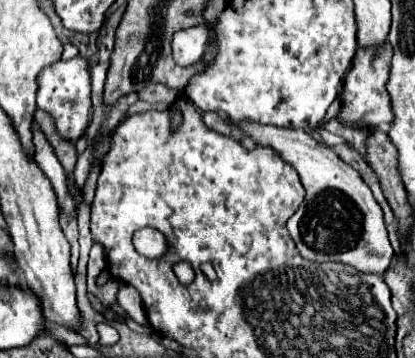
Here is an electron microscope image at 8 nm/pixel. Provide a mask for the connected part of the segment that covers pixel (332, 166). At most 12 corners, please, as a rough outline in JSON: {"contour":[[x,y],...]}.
{"contour":[[233,124],[297,170],[287,230],[303,258],[379,276],[383,212],[355,168],[305,130]]}

